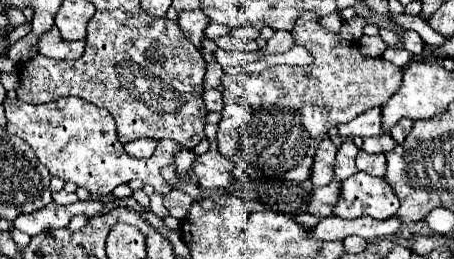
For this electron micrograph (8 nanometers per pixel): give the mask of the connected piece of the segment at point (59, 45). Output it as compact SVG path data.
M55 25L47 35L39 39L39 51L55 59L79 59L83 55L83 47L85 41L65 41Z

